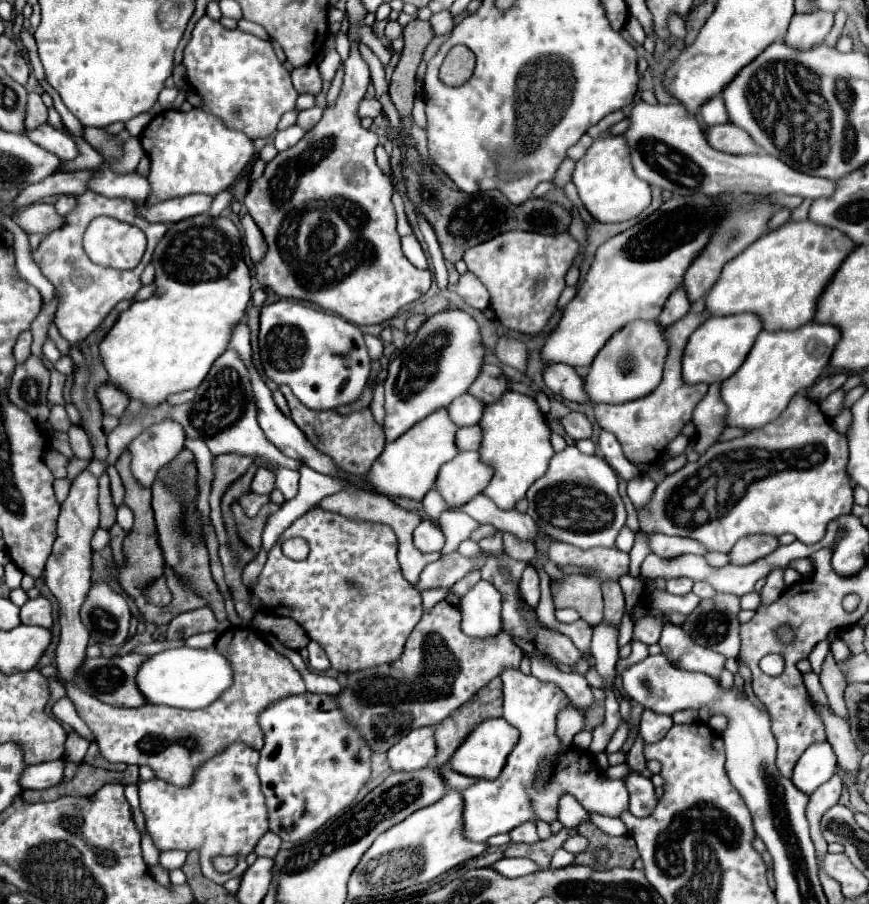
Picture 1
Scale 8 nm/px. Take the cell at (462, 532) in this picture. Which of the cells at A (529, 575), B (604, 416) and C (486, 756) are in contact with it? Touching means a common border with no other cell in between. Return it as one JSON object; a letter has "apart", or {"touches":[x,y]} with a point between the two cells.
{"A":"apart","B":"apart","C":"apart"}

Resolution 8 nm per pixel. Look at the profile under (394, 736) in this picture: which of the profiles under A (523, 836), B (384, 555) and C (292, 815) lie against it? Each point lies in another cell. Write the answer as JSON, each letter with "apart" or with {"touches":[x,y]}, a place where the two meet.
{"A":"apart","B":{"touches":[395,659]},"C":{"touches":[352,724]}}

